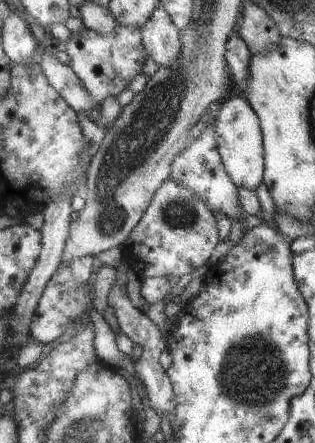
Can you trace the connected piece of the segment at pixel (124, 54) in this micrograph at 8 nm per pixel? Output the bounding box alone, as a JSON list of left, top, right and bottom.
[64,23,148,104]

